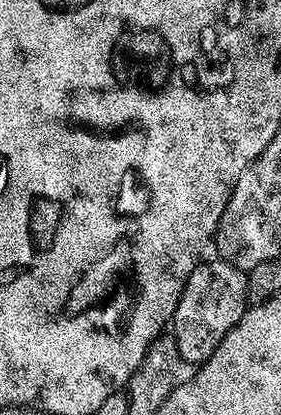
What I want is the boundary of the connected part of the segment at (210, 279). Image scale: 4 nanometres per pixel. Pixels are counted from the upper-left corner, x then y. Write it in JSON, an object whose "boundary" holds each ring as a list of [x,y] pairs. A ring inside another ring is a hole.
{"boundary":[[[218,258],[204,259],[189,274],[189,282],[185,282],[185,290],[177,302],[177,310],[173,317],[173,337],[177,350],[185,361],[200,365],[209,359],[213,350],[241,322],[248,310],[247,274],[246,271]]]}

